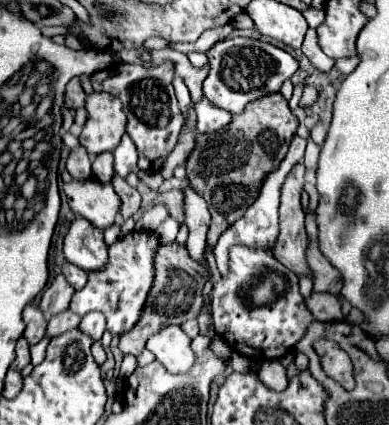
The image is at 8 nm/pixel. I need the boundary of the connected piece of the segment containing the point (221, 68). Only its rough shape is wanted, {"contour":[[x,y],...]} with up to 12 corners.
{"contour":[[252,38],[216,42],[204,96],[240,114],[298,70]]}

